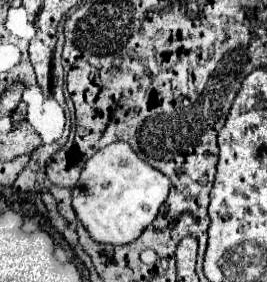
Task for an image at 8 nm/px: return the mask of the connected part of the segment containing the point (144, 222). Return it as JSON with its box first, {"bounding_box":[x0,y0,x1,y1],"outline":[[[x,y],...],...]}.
{"bounding_box":[72,141,170,245],"outline":[[[116,141],[96,151],[84,165],[72,189],[72,207],[90,237],[98,243],[126,245],[156,219],[170,189],[170,179],[142,161],[126,141]]]}

